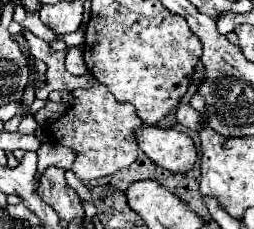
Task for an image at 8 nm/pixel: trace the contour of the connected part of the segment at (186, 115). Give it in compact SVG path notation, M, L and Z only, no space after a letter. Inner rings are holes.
M181 103L181 105L177 107L175 117L177 117L179 125L183 125L183 127L187 127L187 129L193 129L193 131L197 131L197 129L203 125L201 113L195 111L189 103Z

